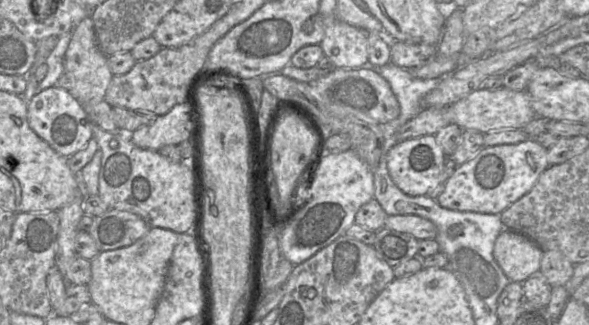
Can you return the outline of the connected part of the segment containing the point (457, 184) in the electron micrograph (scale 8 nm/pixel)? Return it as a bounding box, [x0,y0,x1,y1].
[436,139,549,215]

